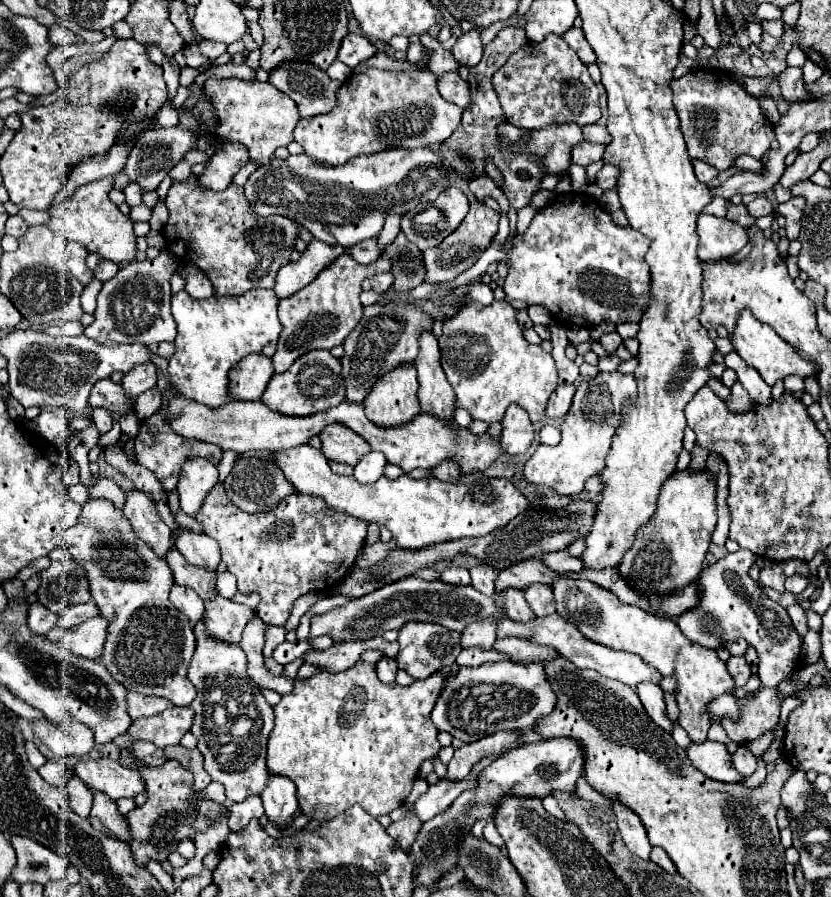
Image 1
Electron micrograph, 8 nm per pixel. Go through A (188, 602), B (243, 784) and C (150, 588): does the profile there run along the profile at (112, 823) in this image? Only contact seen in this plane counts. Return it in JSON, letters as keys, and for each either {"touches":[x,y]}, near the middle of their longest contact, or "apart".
{"A":"apart","B":"apart","C":"apart"}

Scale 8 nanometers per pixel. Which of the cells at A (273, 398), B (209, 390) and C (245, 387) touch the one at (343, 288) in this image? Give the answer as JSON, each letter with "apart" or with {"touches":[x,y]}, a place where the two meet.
{"A":{"touches":[301,355]},"B":{"touches":[279,320]},"C":{"touches":[272,366]}}

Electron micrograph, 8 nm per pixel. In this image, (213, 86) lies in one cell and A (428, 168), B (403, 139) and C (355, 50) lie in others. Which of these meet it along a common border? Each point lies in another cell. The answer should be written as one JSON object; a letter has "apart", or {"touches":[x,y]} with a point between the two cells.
{"A":{"touches":[268,162]},"B":{"touches":[295,127]},"C":"apart"}

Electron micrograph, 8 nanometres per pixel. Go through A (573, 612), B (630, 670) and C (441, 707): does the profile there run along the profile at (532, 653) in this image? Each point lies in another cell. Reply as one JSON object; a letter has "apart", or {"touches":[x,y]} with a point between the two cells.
{"A":"apart","B":{"touches":[534,642]},"C":{"touches":[523,663]}}

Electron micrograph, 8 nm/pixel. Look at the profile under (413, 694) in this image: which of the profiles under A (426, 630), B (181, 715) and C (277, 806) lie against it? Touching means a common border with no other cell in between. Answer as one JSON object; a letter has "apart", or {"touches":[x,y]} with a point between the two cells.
{"A":{"touches":[427,677]},"B":"apart","C":{"touches":[292,781]}}

